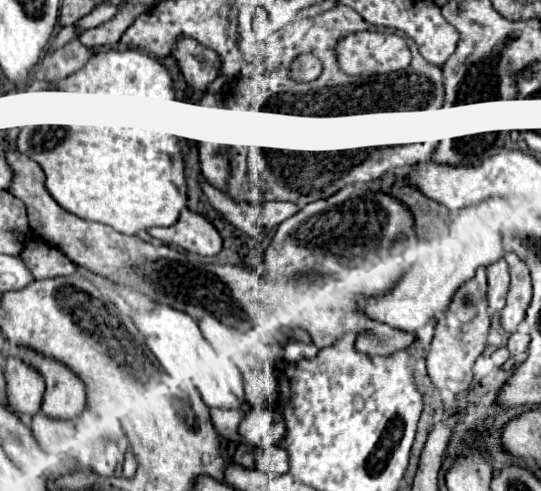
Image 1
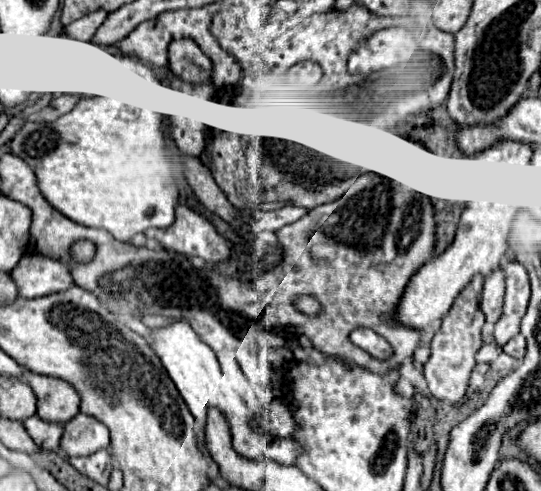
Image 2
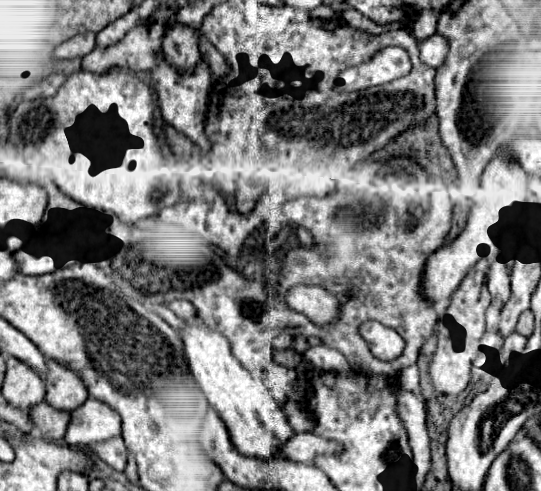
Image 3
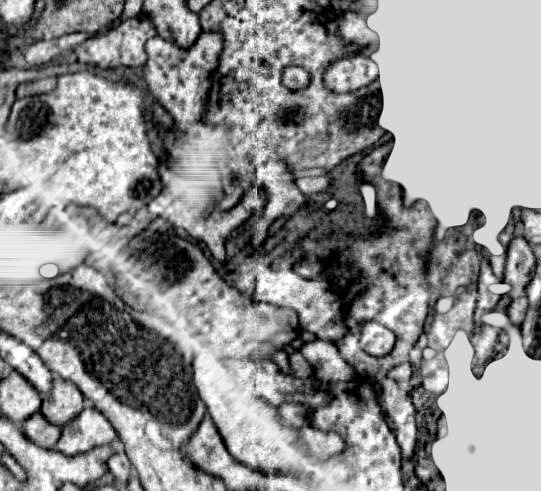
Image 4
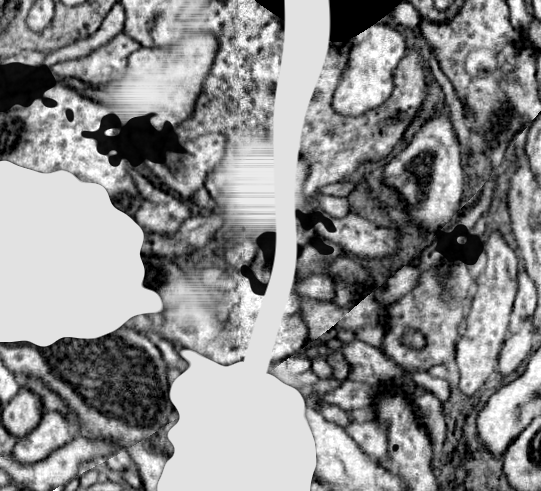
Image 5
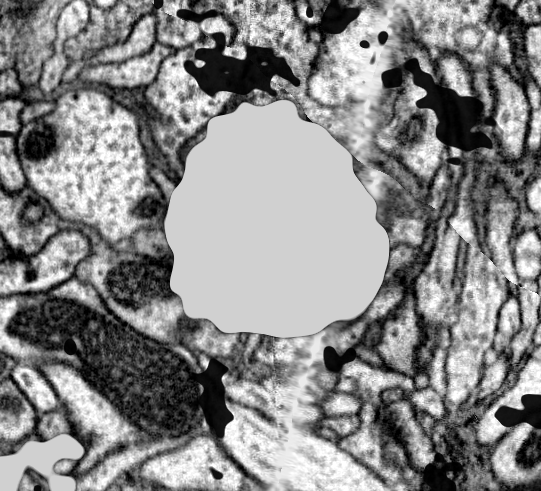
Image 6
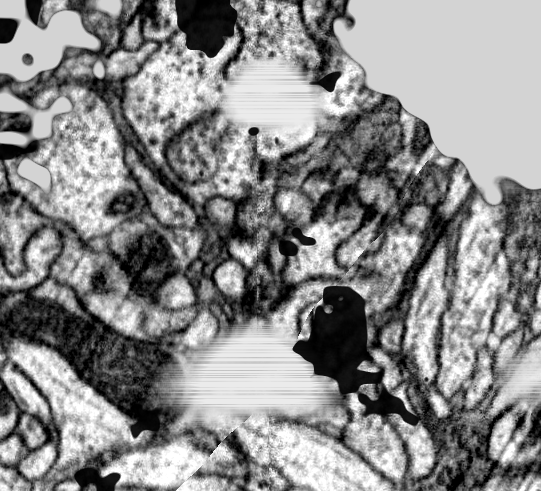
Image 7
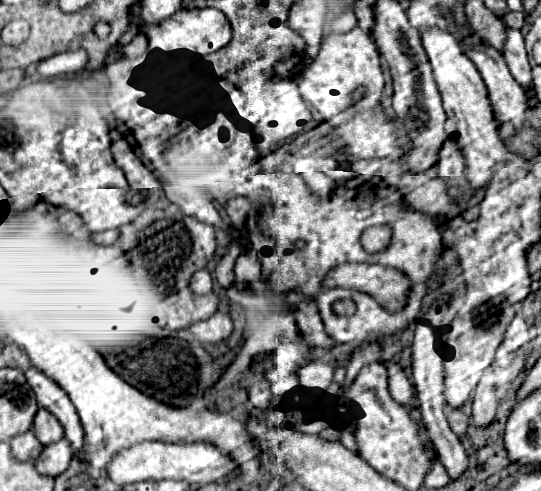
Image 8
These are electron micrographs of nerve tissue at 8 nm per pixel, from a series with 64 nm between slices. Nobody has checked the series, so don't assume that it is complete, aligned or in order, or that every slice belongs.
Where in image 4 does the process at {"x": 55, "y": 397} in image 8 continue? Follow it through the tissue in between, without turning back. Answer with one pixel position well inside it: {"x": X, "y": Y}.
{"x": 27, "y": 363}

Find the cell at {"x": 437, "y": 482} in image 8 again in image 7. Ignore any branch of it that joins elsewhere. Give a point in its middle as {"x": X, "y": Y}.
{"x": 423, "y": 454}

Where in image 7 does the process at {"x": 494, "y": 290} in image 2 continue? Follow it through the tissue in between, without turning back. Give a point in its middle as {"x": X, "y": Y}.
{"x": 507, "y": 319}

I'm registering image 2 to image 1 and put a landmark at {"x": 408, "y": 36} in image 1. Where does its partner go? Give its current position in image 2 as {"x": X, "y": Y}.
{"x": 413, "y": 27}

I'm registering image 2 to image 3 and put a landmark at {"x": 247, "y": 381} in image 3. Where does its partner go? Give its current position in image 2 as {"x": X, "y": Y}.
{"x": 244, "y": 385}

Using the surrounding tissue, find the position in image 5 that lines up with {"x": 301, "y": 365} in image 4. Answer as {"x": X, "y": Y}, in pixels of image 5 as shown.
{"x": 333, "y": 362}

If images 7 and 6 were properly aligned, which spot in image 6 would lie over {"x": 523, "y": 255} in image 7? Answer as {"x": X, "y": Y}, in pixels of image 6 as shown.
{"x": 507, "y": 250}

